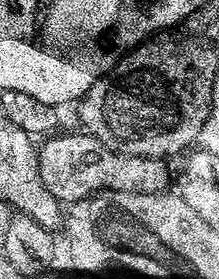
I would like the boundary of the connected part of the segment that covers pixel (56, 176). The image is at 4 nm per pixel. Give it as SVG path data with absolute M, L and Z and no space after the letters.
M82 131L67 133L64 137L51 135L44 145L38 146L41 183L49 187L60 203L80 201L93 193L102 193L108 189L133 191L135 193L161 193L168 188L166 160L141 155L114 153L105 147L96 137L88 137Z

